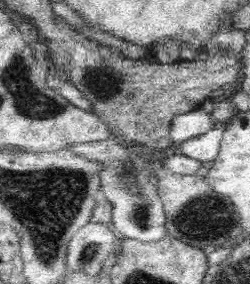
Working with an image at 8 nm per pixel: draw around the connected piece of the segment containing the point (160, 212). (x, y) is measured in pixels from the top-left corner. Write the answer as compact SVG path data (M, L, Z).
M109 136L99 143L71 144L73 151L81 151L81 155L93 155L93 159L101 159L105 163L105 171L101 171L101 187L99 193L112 204L111 226L119 239L137 239L137 241L159 241L168 234L166 228L163 202L155 190L155 181L150 177L148 156L144 152L136 153L136 149L123 151L121 145L115 145L115 139Z

